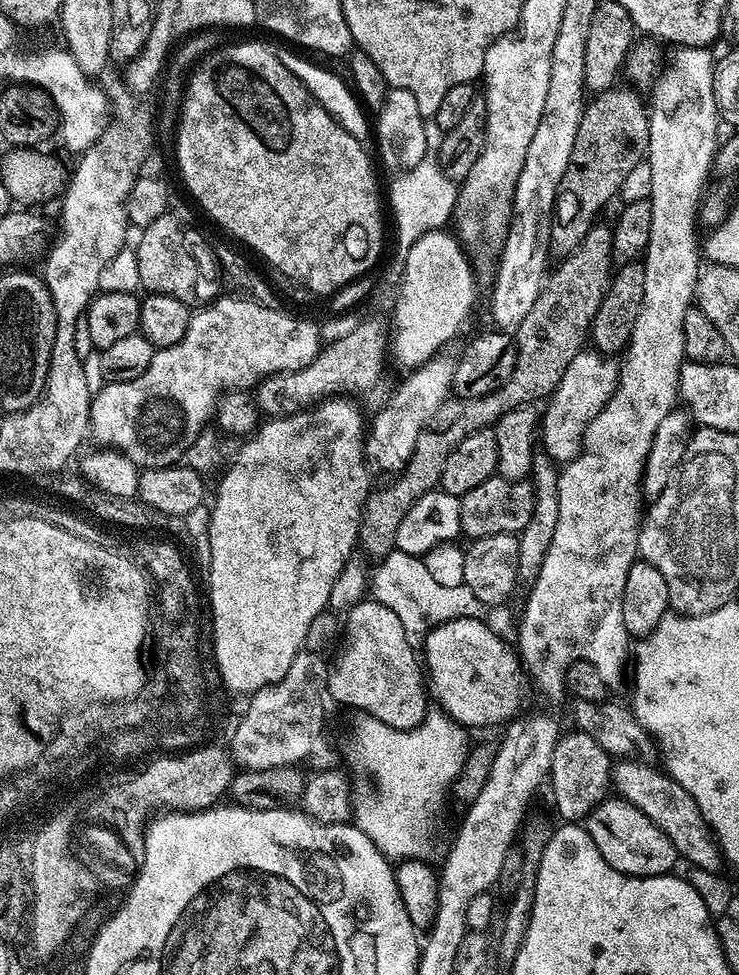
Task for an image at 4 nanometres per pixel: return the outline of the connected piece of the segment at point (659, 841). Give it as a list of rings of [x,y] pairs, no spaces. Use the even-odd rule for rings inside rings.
[[[619,798],[601,800],[588,813],[586,827],[605,862],[626,876],[662,876],[675,869],[672,867],[678,861],[678,853],[670,838],[666,838],[666,834],[662,834],[662,830],[658,830],[658,826],[630,802]]]

